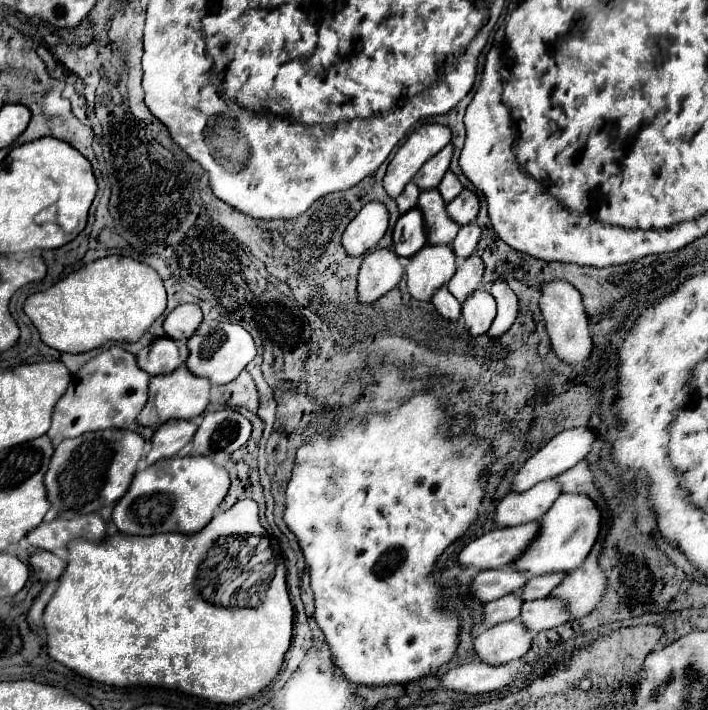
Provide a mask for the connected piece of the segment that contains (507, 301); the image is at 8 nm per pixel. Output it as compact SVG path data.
M499 279L491 285L491 295L497 301L497 315L495 315L493 325L487 331L487 335L499 337L513 325L513 321L517 317L517 297L505 279Z

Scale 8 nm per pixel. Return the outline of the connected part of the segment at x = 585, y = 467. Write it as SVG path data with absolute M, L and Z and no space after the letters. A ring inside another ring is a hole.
M585 459L581 463L577 463L573 469L567 469L567 473L561 473L557 477L557 481L559 481L563 493L571 493L571 491L589 493L589 495L593 495L595 501L605 501L595 485L595 477L589 469L589 461L585 461Z

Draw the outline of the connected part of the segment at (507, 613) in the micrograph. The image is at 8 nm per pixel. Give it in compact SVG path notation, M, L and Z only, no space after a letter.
M511 593L511 595L505 595L501 599L489 601L485 605L487 625L497 625L497 623L503 623L503 621L517 619L521 615L521 605L523 605L521 593Z

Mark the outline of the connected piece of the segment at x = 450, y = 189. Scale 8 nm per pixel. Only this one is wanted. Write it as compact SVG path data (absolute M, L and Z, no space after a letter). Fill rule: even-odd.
M447 171L447 173L445 173L445 177L441 179L441 183L439 183L439 187L437 187L437 189L441 191L441 195L443 195L445 203L449 203L451 199L455 199L455 197L461 193L463 185L461 185L461 183L459 183L459 179L455 177L455 173Z

